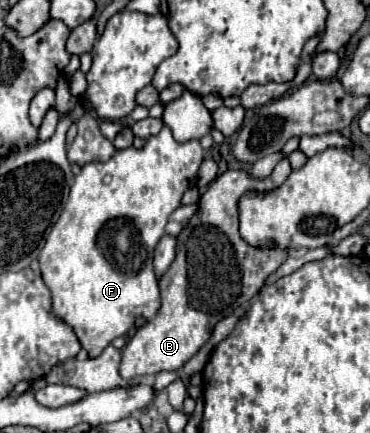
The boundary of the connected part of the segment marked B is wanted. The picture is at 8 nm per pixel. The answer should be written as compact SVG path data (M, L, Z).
M283 158L263 180L251 178L247 170L227 170L211 182L199 198L197 214L177 236L177 256L173 264L159 280L161 308L157 316L139 328L121 350L121 378L133 380L137 376L153 376L161 370L179 370L211 338L221 318L243 308L259 294L265 280L283 264L289 250L277 248L277 244L269 248L249 248L239 234L237 200L245 192L271 192L279 188L289 172L289 160Z

